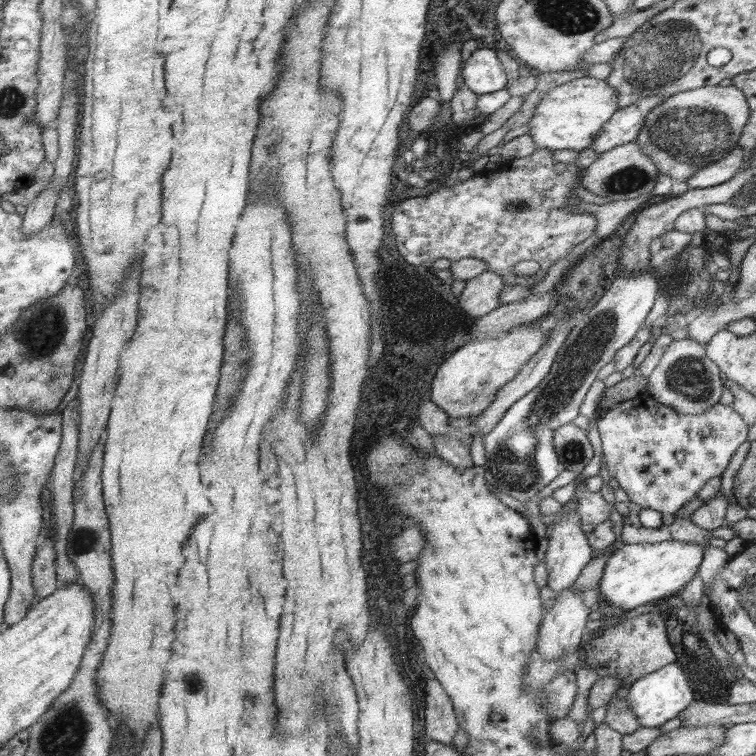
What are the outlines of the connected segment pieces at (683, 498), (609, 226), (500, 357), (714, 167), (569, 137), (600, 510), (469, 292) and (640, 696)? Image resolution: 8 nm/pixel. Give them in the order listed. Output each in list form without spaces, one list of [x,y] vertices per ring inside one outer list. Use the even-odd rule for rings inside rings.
[[[646,393],[636,399],[624,400],[603,412],[599,412],[599,404],[600,401],[596,406],[596,421],[602,440],[601,458],[609,476],[616,477],[631,502],[661,512],[666,525],[674,522],[677,510],[692,501],[704,488],[706,481],[726,471],[732,456],[748,438],[749,424],[729,405],[719,403],[700,414],[680,414]]]
[[[644,193],[636,198],[629,198],[626,200],[611,201],[608,204],[592,204],[580,200],[580,202],[574,205],[566,205],[560,207],[569,213],[580,213],[589,212],[597,218],[597,229],[595,232],[599,235],[602,240],[613,235],[614,230],[618,228],[618,224],[624,221],[624,219],[632,214],[637,208],[640,208],[648,198],[650,198],[650,193]]]
[[[529,324],[514,328],[498,338],[464,344],[438,368],[432,380],[430,399],[450,418],[478,416],[497,400],[498,392],[533,360],[548,338],[549,329],[540,330],[540,326]]]
[[[737,146],[728,154],[725,154],[720,161],[713,162],[697,170],[685,182],[690,189],[712,188],[713,186],[724,184],[740,170],[748,155],[743,148]]]
[[[582,77],[555,86],[535,106],[532,120],[528,122],[528,135],[538,149],[581,150],[592,146],[597,135],[605,129],[610,118],[620,108],[620,94],[608,82],[592,77]]]
[[[578,483],[575,487],[576,511],[580,514],[582,529],[585,534],[594,532],[598,524],[606,522],[614,509],[614,503],[608,503],[598,492],[590,492],[584,483]]]
[[[491,270],[466,281],[466,286],[458,299],[459,307],[468,317],[482,317],[493,313],[500,305],[500,294],[505,282],[500,274]]]
[[[672,663],[633,682],[625,700],[641,727],[654,728],[678,717],[682,710],[692,704],[694,690],[690,688],[689,680],[686,679],[682,667]]]

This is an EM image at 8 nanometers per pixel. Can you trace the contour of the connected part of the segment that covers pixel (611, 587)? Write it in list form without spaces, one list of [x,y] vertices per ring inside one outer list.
[[[679,540],[645,542],[644,544],[622,544],[606,559],[599,580],[600,595],[608,604],[622,610],[632,610],[639,606],[661,601],[678,595],[684,586],[698,574],[702,562],[703,549],[697,544]]]

